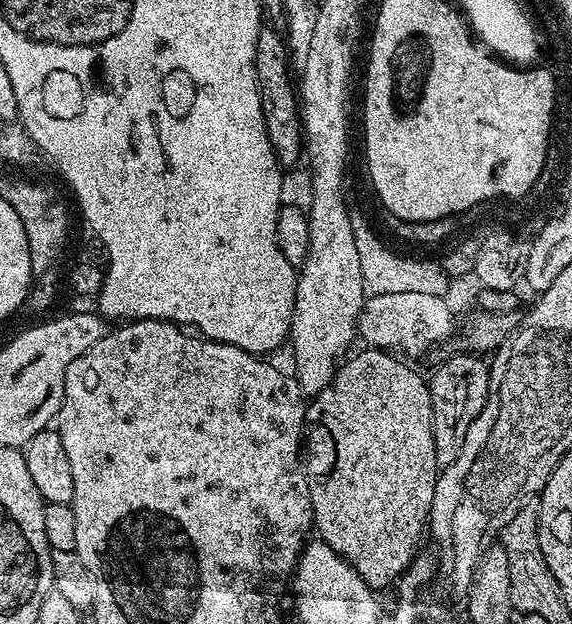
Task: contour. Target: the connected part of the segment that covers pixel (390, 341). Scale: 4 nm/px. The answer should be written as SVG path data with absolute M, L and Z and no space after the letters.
M418 292L370 294L358 319L358 336L372 348L419 357L450 337L455 319L447 302L445 297Z

